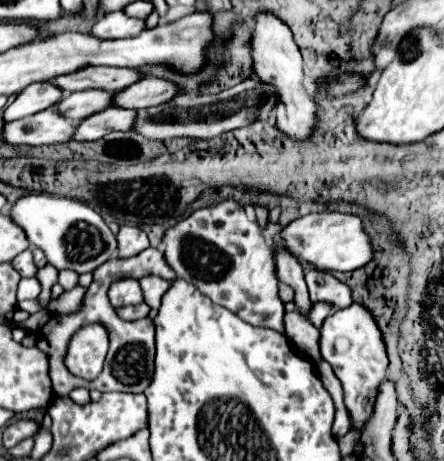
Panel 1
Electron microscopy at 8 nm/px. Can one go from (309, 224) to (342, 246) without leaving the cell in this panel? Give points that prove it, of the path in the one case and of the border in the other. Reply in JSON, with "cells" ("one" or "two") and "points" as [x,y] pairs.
{"cells":"one","points":[[323,237]]}

